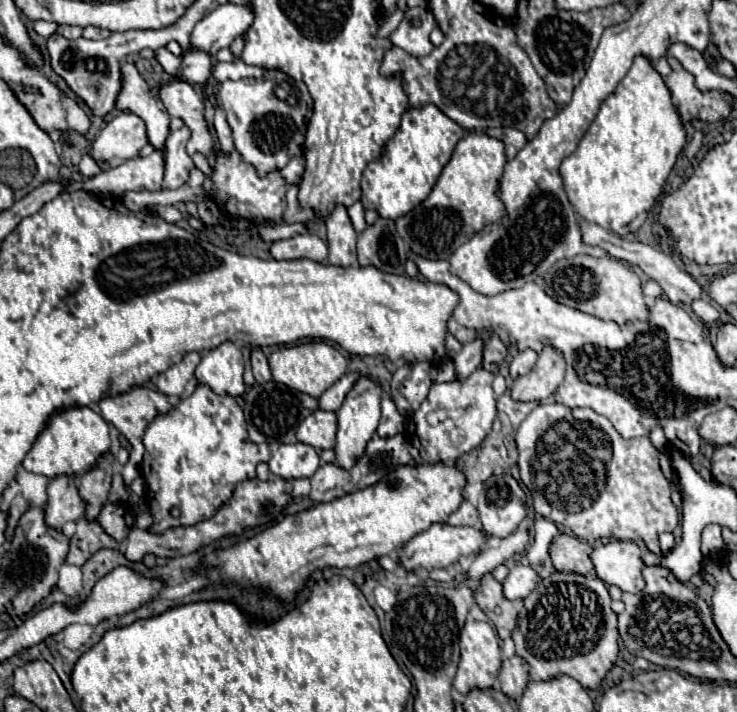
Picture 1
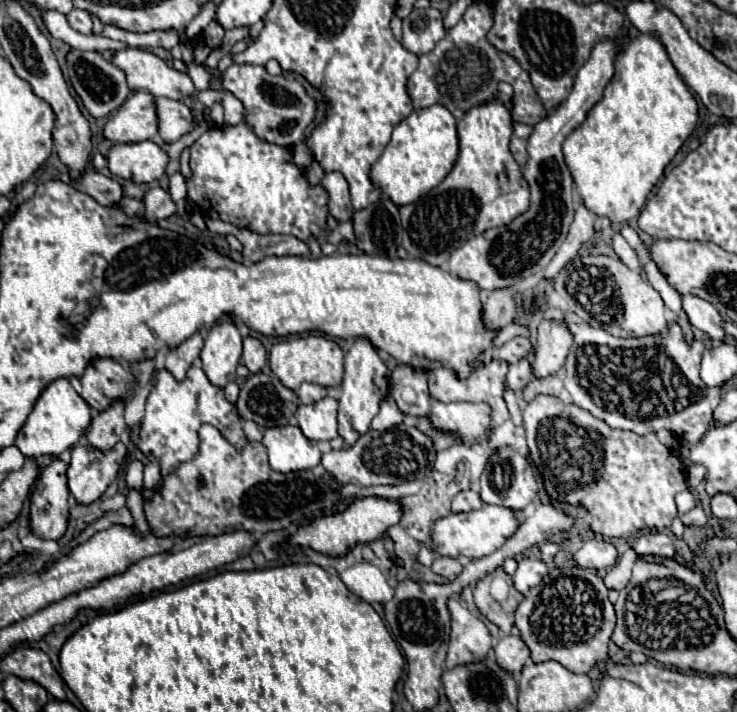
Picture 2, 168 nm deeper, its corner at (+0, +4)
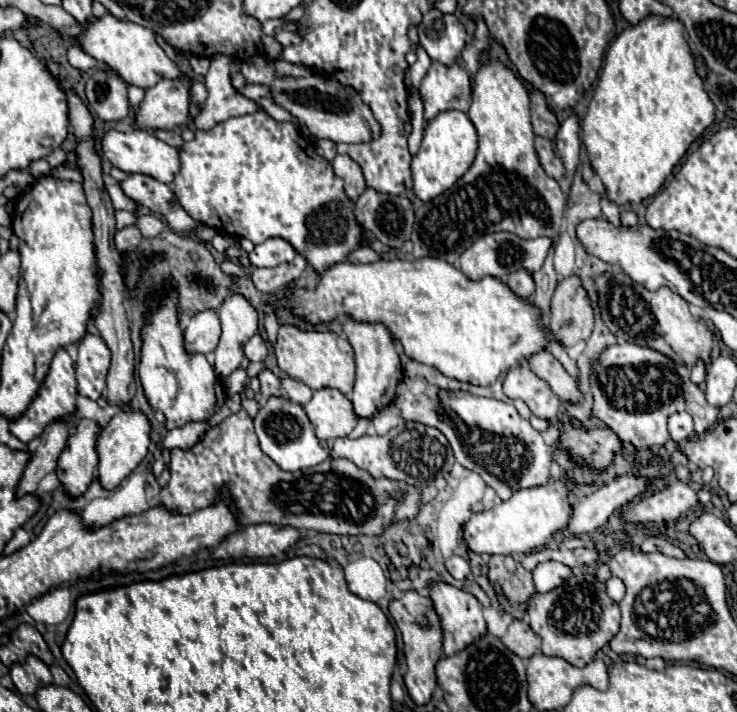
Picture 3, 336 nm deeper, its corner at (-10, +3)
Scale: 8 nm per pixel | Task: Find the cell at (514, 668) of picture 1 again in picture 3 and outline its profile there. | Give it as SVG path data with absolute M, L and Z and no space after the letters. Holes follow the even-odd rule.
M512 620L502 642L520 658L530 658L540 650L540 636L530 628L526 620Z

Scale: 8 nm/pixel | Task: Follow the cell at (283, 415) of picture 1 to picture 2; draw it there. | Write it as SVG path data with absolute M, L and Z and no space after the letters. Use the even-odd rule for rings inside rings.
M272 373L248 377L236 401L240 417L244 421L254 421L260 429L290 425L298 407L300 401L296 391L286 389Z

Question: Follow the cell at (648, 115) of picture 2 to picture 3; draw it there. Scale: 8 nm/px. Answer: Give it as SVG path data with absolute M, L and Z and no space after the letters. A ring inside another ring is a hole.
M650 14L638 24L622 30L606 50L600 80L594 88L588 112L582 120L582 144L592 168L606 186L606 194L618 206L642 202L654 196L672 168L686 154L690 144L714 122L714 104L704 90L702 78L696 72L696 60L690 52L684 24L678 18Z

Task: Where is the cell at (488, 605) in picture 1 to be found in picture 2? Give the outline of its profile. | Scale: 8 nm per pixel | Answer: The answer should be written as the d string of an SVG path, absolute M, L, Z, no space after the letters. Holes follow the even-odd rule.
M498 567L494 573L486 575L478 585L474 587L474 603L480 609L480 613L498 625L502 633L510 633L514 627L514 613L516 607L522 601L522 593L518 593L512 585L510 575L504 573L502 567Z

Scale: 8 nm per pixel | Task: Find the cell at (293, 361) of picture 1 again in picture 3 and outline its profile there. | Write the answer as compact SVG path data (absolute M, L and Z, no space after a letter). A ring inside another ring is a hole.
M280 326L278 342L274 346L278 366L290 378L304 382L312 390L330 386L340 390L344 396L352 394L354 386L354 350L350 342L334 332L318 332L318 330L300 330L296 326Z

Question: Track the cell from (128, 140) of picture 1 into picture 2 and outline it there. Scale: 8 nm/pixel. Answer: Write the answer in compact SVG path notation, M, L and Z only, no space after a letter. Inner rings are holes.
M144 91L132 93L104 125L104 139L112 143L138 143L158 135L154 97Z

